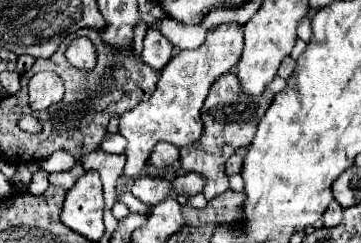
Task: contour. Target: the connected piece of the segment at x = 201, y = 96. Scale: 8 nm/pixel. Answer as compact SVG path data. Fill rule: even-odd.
M218 25L214 31L208 33L206 41L194 51L178 51L170 63L160 71L160 79L152 97L140 103L136 109L126 111L120 115L120 135L126 137L126 167L124 177L132 179L138 177L144 169L146 161L150 159L154 145L160 141L172 143L176 147L188 147L190 143L198 141L204 127L200 119L200 109L208 97L212 83L228 73L240 59L244 47L244 33L238 25Z

